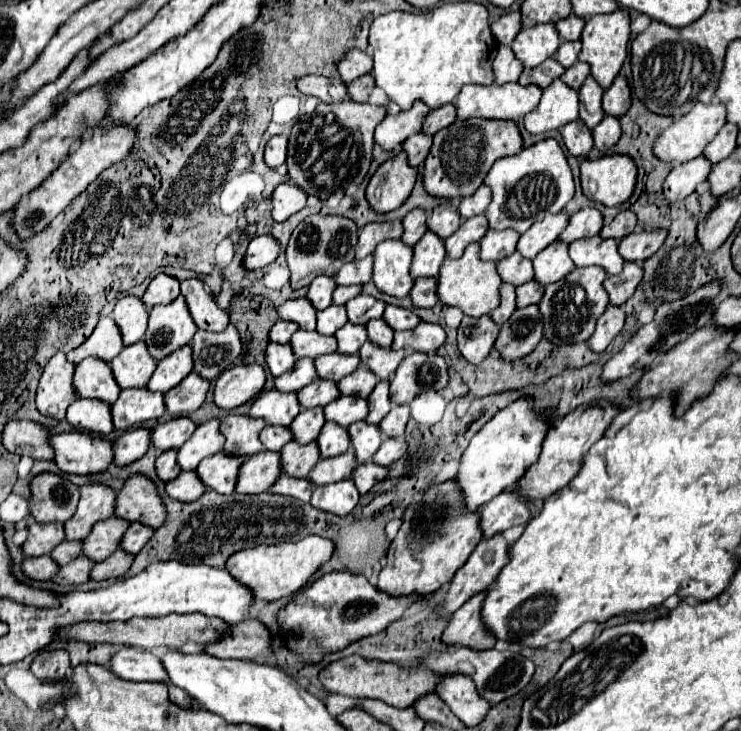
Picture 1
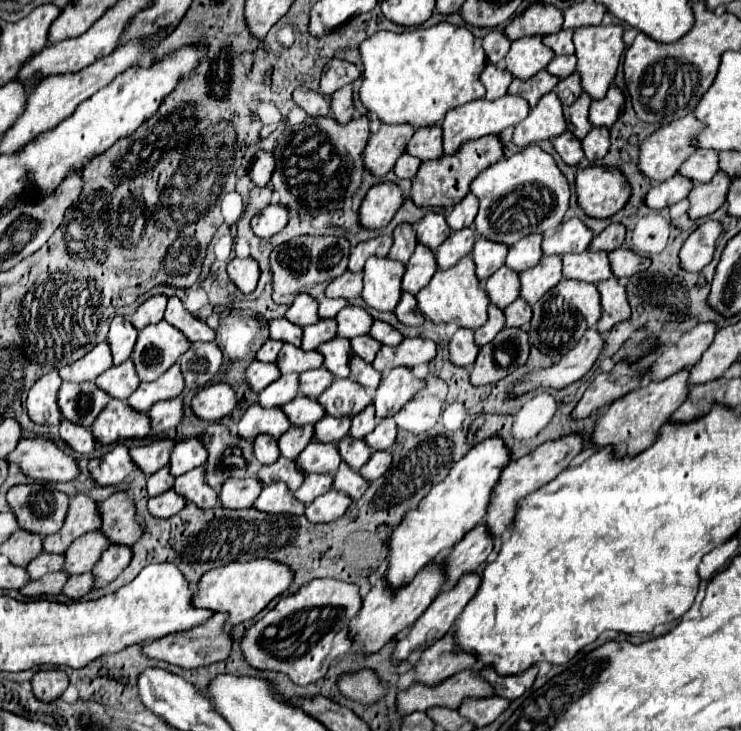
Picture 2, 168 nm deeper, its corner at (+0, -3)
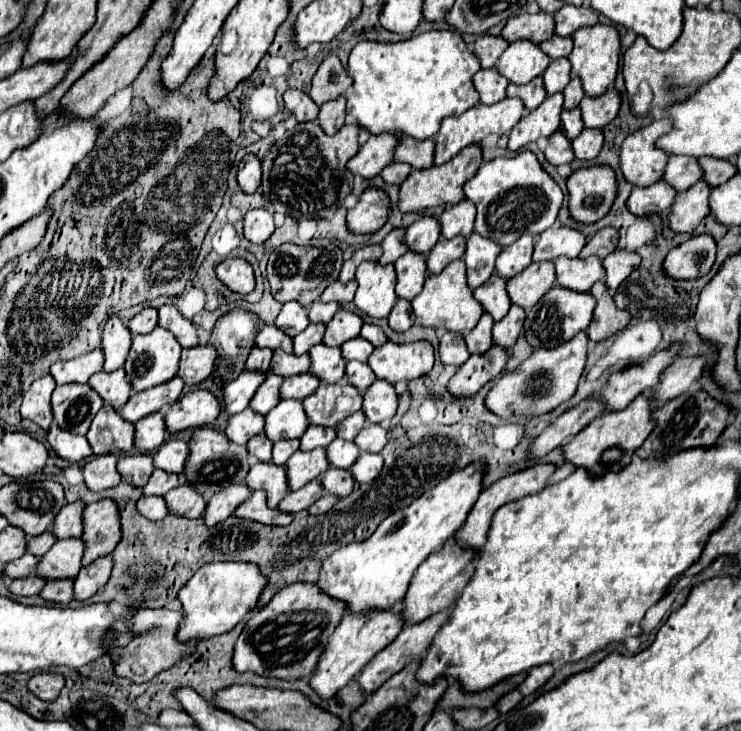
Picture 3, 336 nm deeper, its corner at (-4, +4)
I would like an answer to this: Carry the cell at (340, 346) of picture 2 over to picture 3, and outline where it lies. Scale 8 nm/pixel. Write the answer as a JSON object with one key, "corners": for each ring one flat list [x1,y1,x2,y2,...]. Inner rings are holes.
{"corners":[[324,343,314,345,310,351,308,373,318,377,320,383,338,383,344,379,346,361,340,355,340,347,326,347]]}

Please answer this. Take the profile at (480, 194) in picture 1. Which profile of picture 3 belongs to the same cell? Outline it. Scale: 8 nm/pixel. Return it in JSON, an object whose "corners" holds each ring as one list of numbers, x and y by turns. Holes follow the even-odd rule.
{"corners":[[468,199,460,201,458,205,448,207,440,215,442,237,452,239,452,237,458,237,460,233,462,233,462,237,468,237,474,227,474,217,476,217,476,207,472,203,468,203]]}

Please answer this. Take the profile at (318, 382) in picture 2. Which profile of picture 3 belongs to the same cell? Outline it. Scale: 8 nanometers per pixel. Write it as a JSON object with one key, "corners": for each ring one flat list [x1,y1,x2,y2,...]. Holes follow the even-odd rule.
{"corners":[[308,373,284,379,284,383,280,385,280,399,298,399,298,401,302,401,310,393,314,393,318,389,318,385,320,385,318,379,314,379,314,375,308,375]]}

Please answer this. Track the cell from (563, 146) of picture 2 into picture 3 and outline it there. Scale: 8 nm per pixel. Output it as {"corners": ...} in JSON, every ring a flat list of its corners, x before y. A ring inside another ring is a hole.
{"corners":[[556,131,554,135,548,137,548,147,544,149,544,155,556,167,570,163,574,159,574,153,570,151,570,141,560,131]]}

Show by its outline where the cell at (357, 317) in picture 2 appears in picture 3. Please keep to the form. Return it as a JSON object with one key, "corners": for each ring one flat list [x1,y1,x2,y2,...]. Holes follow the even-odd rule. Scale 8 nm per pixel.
{"corners":[[340,311,326,325,326,335,322,343,328,347,340,347,342,343,358,337,360,329,362,329,362,319,358,315,350,311]]}

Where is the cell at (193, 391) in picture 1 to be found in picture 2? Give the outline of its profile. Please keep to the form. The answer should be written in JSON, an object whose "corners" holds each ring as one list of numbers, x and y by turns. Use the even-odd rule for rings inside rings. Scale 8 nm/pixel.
{"corners":[[178,396,178,398,156,402,156,406,148,410,148,416,152,420,150,434,162,434,162,432,178,426,180,420,184,418,184,400]]}

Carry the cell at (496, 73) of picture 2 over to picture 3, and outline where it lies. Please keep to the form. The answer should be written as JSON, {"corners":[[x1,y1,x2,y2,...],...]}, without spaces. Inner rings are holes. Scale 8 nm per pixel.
{"corners":[[482,69,472,77,474,89,480,95,480,103,484,105,492,105,498,103,506,97,506,79,502,79,502,75,498,75,498,71,494,69]]}

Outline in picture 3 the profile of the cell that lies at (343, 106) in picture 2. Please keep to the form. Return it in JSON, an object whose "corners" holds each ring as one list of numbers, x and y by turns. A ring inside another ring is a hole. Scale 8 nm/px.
{"corners":[[334,99,334,103,324,103,320,107,320,115,318,115,318,123,322,125,322,131,326,135,334,135,346,119,346,99]]}

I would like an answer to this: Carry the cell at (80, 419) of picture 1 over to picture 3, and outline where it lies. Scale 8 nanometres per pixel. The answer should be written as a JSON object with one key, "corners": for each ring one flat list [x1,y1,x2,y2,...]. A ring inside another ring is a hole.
{"corners":[[50,427,46,441,50,451,68,463,84,463,92,455,90,445,82,435,74,435,60,427]]}

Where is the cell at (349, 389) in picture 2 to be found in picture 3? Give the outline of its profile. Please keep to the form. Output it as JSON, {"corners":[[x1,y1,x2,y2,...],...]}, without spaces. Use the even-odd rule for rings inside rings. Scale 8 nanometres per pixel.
{"corners":[[348,383,320,385,312,395,308,395,302,405,308,417,308,425,334,427,342,419,360,411,360,393]]}

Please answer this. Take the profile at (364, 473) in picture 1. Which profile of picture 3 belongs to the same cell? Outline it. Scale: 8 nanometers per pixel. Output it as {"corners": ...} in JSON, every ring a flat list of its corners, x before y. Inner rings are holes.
{"corners":[[328,469,322,479,320,479,320,485,326,493,332,493,336,497,346,497,350,495,352,487,354,487,354,479,350,475,350,471,334,471,334,469]]}

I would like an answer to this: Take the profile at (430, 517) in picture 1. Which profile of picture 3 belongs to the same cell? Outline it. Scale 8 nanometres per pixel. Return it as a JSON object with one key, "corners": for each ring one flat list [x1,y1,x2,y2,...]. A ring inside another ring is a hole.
{"corners":[[394,609,374,611,374,615,362,615,362,617,344,615,316,663,316,669,310,677,310,687,318,693,320,699,334,697,336,691,348,685,348,681,352,681,378,651,382,651,388,643,394,641,394,637,402,631,402,627,404,627,402,617]]}

